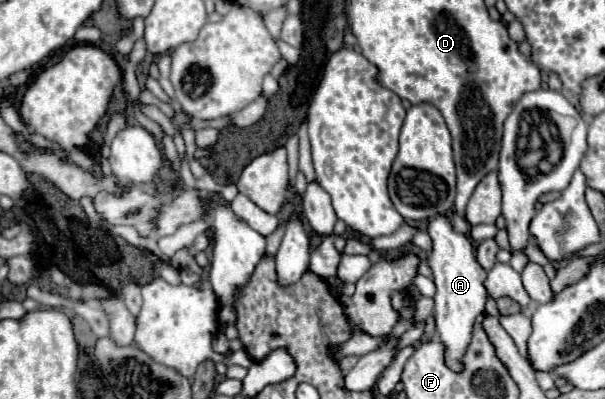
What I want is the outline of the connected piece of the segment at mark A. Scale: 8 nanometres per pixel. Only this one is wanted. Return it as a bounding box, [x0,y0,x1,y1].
[427,214,487,372]

